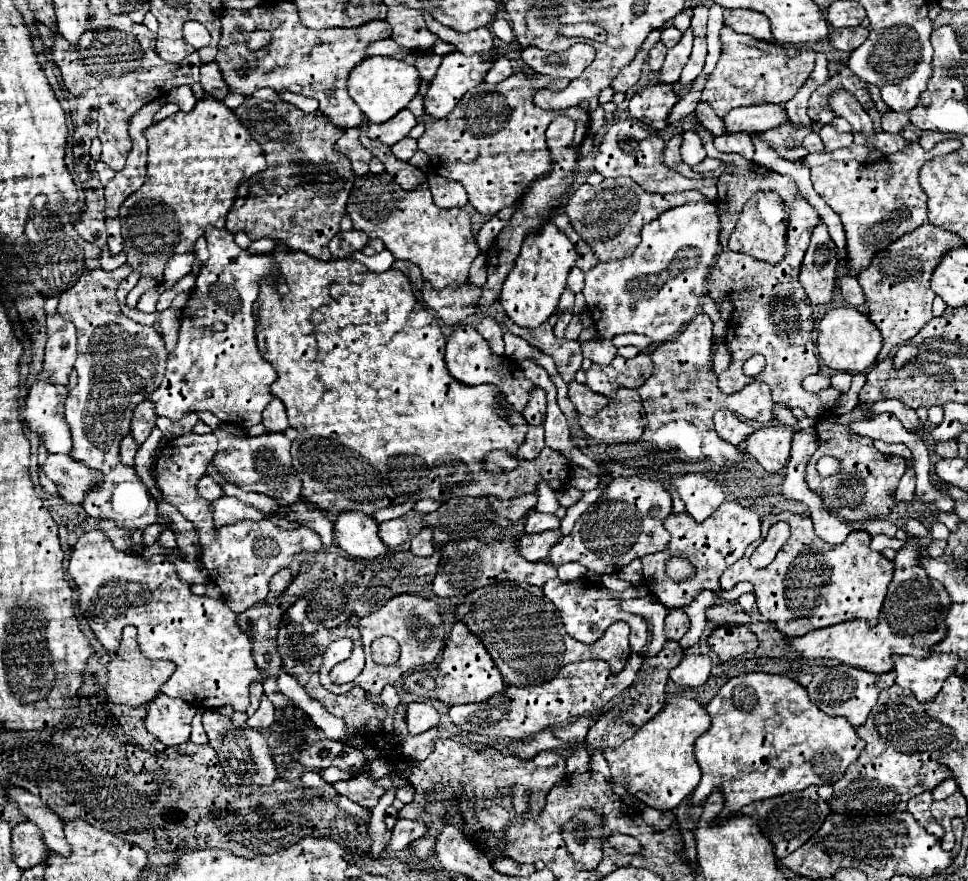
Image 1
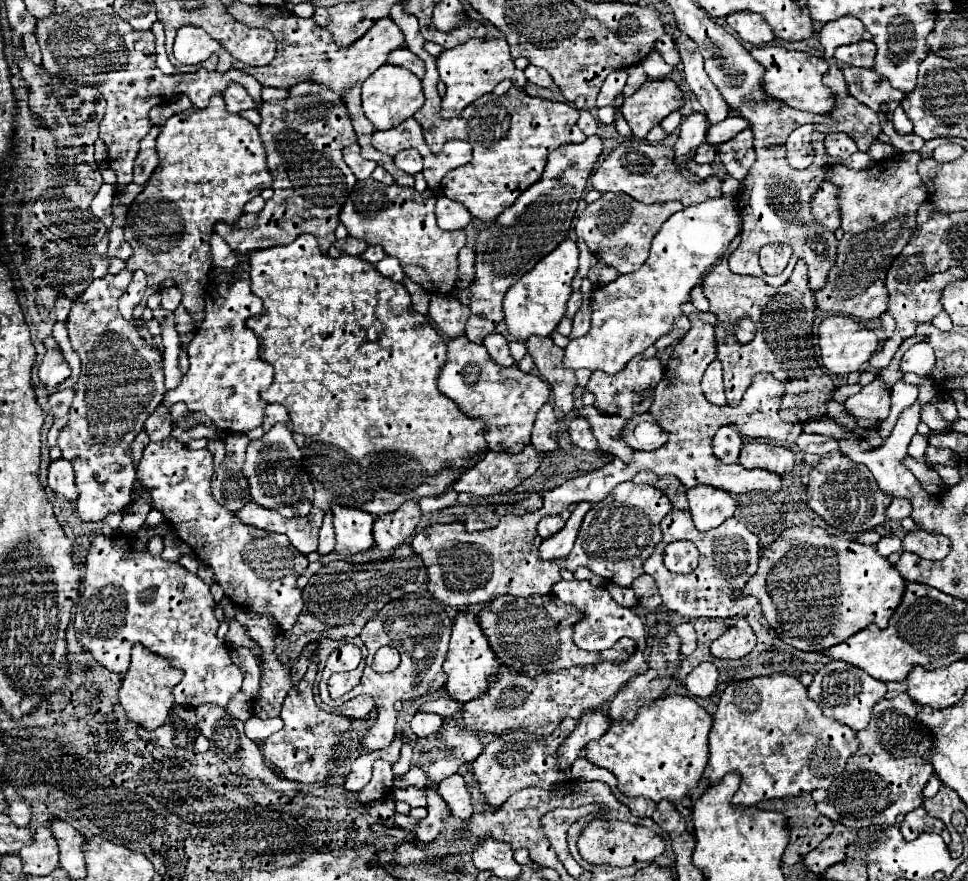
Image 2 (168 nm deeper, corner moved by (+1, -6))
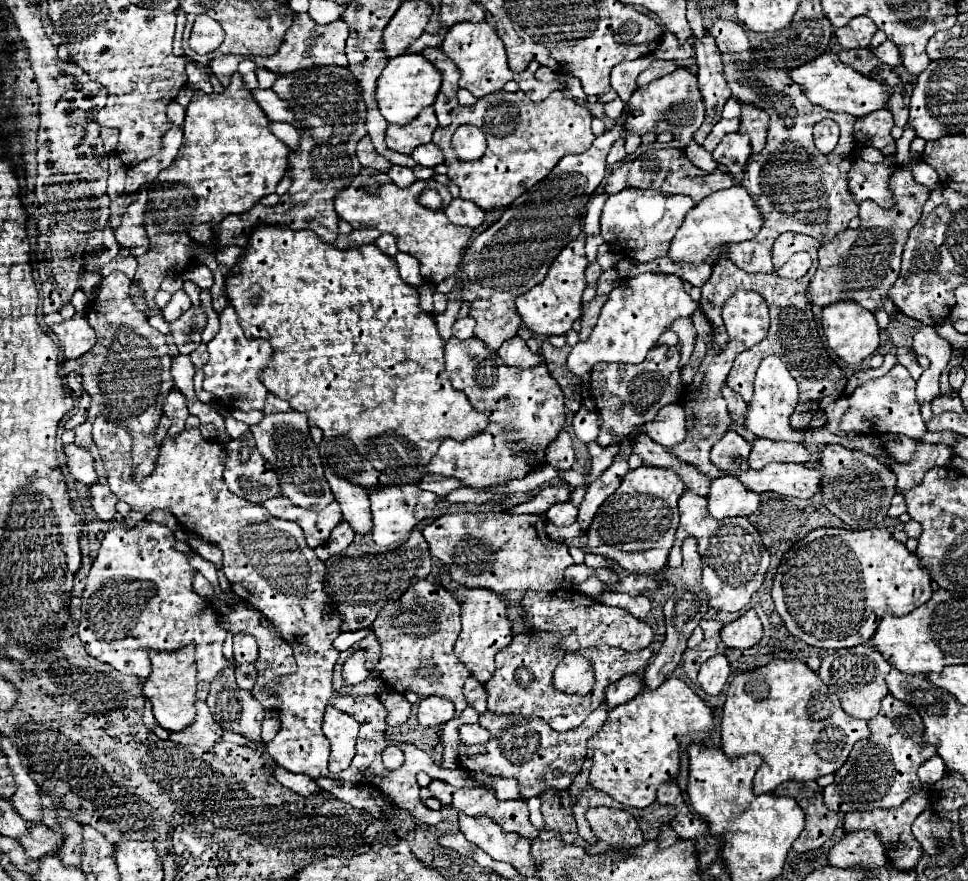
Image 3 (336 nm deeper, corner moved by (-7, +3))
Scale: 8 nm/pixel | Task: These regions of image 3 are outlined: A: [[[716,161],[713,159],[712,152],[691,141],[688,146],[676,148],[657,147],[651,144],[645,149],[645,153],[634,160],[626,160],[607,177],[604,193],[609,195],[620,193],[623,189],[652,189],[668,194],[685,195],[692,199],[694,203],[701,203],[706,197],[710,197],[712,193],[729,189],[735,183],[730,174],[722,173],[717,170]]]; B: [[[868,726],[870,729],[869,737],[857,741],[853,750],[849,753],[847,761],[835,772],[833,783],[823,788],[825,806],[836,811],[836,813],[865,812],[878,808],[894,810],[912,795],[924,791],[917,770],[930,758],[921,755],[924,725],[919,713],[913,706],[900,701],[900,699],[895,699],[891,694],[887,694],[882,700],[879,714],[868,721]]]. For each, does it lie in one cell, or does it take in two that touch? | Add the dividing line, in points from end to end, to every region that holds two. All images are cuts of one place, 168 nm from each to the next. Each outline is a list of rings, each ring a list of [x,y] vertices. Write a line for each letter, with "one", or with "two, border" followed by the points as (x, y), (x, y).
A: two, border (683, 147), (684, 154), (695, 165), (706, 171), (716, 170)
B: one

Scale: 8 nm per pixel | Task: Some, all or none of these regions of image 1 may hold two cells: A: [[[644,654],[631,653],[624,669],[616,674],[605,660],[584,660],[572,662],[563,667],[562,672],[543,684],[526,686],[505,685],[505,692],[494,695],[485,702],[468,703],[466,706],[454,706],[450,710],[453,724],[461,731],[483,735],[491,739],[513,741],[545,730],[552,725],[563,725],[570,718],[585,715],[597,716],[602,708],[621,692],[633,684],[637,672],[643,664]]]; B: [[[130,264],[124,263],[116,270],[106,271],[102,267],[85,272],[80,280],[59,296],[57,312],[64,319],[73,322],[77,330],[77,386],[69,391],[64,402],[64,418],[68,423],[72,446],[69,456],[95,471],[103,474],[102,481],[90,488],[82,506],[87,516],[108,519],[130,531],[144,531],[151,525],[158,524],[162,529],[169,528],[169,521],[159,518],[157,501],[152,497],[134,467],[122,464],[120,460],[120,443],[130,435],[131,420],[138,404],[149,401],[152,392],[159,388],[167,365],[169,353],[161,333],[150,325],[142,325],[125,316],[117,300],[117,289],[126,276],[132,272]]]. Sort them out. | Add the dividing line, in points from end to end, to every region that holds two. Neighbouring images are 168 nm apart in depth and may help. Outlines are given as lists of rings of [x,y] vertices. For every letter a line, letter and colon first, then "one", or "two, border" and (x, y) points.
A: one
B: one

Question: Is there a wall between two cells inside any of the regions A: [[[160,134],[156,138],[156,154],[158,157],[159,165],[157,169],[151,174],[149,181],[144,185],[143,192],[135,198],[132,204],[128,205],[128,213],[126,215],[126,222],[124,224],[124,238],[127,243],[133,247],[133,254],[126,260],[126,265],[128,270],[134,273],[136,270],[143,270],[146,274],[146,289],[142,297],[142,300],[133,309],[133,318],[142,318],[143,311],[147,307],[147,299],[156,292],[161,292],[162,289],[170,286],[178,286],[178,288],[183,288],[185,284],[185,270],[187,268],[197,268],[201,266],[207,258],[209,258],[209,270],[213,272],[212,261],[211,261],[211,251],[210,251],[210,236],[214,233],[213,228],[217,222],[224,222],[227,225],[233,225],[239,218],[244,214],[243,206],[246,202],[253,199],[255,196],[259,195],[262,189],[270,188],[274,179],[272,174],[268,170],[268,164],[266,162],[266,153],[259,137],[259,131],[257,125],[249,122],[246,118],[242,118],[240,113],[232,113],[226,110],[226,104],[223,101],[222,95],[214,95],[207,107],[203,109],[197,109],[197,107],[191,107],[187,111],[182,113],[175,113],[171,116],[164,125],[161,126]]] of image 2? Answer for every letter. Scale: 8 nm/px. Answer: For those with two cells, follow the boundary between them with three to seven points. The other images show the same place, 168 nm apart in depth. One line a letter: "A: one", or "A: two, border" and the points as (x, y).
A: one

